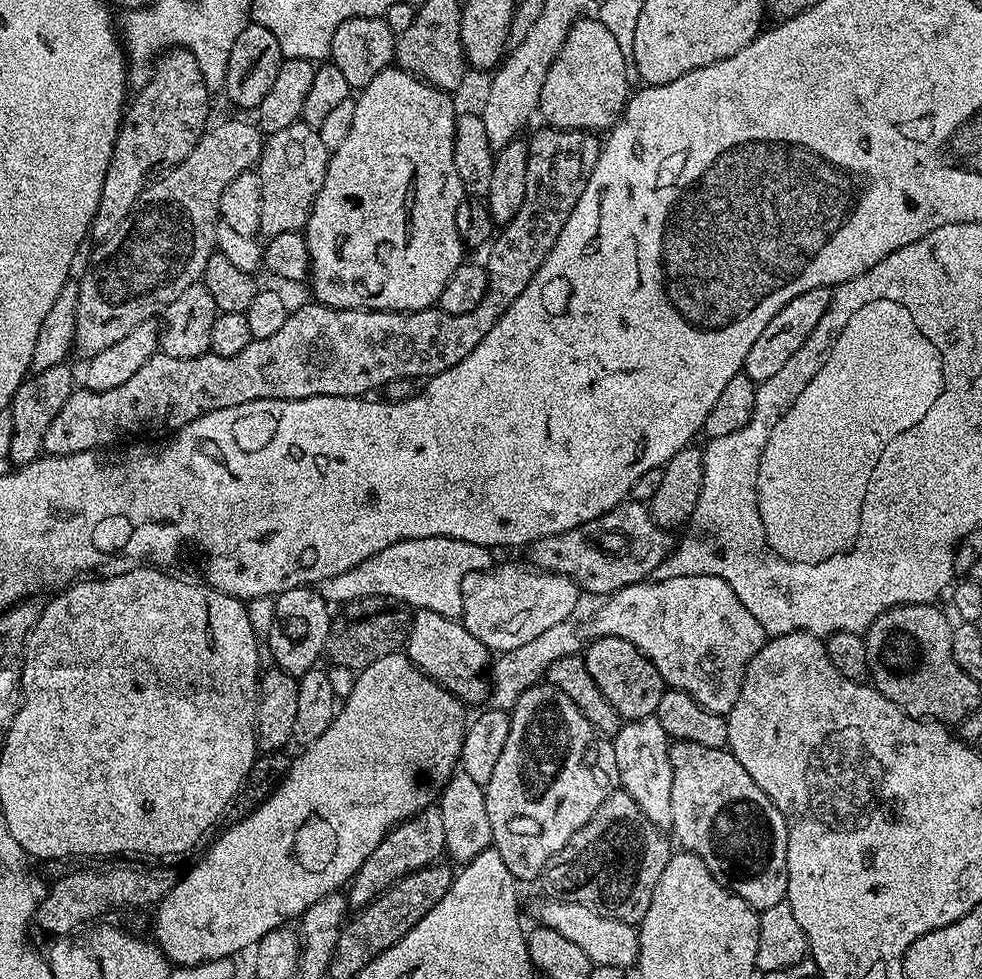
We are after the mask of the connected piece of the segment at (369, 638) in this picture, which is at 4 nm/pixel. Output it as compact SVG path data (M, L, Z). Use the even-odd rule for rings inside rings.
M361 595L361 600L348 604L332 617L330 634L326 638L324 651L332 664L346 666L354 673L363 672L366 666L378 662L378 658L400 652L406 640L406 629L410 623L410 612L399 600L389 596Z

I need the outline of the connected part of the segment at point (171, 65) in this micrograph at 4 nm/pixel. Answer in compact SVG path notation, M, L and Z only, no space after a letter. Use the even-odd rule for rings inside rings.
M173 47L165 51L156 62L154 76L150 78L150 84L137 91L131 97L126 111L120 122L118 138L114 142L114 154L110 158L110 166L106 170L106 182L102 182L102 194L98 198L98 210L92 219L90 236L93 241L105 240L111 232L128 216L133 215L136 207L136 199L142 195L145 188L153 180L176 168L190 154L190 150L196 148L200 141L200 135L209 127L208 99L210 93L203 80L199 62L195 60L192 52L185 48ZM156 90L156 98L148 98Z

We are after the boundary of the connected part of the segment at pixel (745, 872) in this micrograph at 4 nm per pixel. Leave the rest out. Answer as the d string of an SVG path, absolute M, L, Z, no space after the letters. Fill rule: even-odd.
M675 741L669 747L672 781L670 782L670 814L672 823L670 832L680 839L679 847L685 852L698 854L706 862L706 870L722 886L726 886L738 898L742 898L750 907L763 910L778 906L788 894L788 875L786 874L786 842L788 831L786 822L774 806L774 802L746 774L742 762L724 748L698 746L698 742Z

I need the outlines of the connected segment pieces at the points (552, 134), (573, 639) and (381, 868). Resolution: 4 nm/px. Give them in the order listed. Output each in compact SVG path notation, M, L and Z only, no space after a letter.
M540 126L527 145L526 202L522 202L522 210L518 210L518 214L514 214L511 222L503 225L491 241L486 259L486 298L482 298L482 302L474 306L470 314L451 316L439 306L417 312L370 312L367 308L331 308L315 302L304 304L301 308L293 307L278 334L271 338L253 339L250 346L246 346L242 354L234 354L234 358L211 354L198 358L170 358L157 354L129 380L122 382L122 386L114 386L114 390L95 392L83 386L77 387L70 398L66 398L62 410L54 414L54 420L44 435L43 451L50 456L69 456L86 450L104 450L120 442L115 440L123 436L140 438L143 432L164 431L171 434L194 422L194 418L202 414L226 410L226 406L242 406L242 402L305 400L315 396L364 398L371 393L368 392L371 388L383 389L395 380L412 380L416 376L431 378L442 374L442 370L450 370L450 366L462 362L462 358L466 358L466 354L470 354L470 350L474 350L474 346L478 346L478 342L482 342L482 338L494 330L494 322L498 322L498 318L510 310L514 298L518 298L518 294L530 286L530 278L538 274L542 262L546 262L550 250L554 250L554 242L558 242L558 234L562 234L566 218L570 218L578 198L582 198L582 190L586 190L586 182L598 162L602 147L601 141L593 133L551 126Z
M564 621L550 626L543 634L538 634L531 642L518 646L515 650L501 653L493 663L490 672L489 703L491 707L511 711L518 698L526 690L541 683L546 677L550 666L559 658L579 655L587 647L588 640L575 621Z
M429 806L409 820L403 820L391 832L387 832L374 846L374 854L362 862L346 888L346 899L353 909L365 908L370 901L378 898L394 882L398 882L408 872L437 863L445 855L446 830L442 830L442 814L439 807Z

